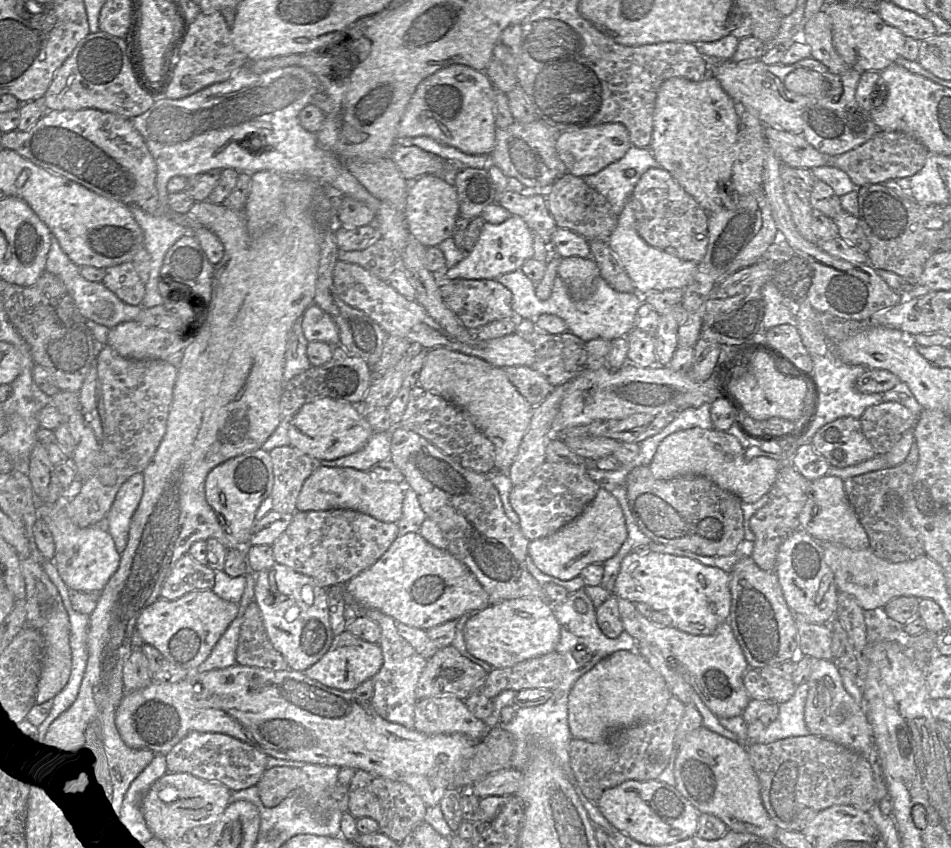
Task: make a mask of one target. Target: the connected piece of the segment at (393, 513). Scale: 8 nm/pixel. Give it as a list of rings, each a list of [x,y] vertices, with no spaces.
[[[321,466],[304,483],[298,496],[297,511],[323,511],[351,509],[374,517],[386,523],[398,523],[402,517],[405,483],[381,482],[369,471],[350,467]]]

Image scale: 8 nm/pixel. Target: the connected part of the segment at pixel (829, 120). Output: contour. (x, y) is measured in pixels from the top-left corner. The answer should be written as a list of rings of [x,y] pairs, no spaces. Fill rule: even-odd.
[[[812,56],[794,64],[765,64],[761,59],[735,62],[725,60],[711,62],[712,75],[719,81],[726,93],[754,113],[764,125],[800,135],[819,152],[835,156],[848,152],[873,137],[878,127],[870,111],[863,109],[856,99],[856,89],[864,71],[849,68],[842,74],[832,73],[827,66]],[[798,68],[816,71],[835,88],[832,99],[816,98],[794,93],[785,87],[785,78]]]

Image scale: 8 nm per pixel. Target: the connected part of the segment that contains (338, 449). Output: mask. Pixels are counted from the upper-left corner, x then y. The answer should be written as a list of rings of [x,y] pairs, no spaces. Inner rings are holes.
[[[320,399],[305,404],[288,426],[289,445],[321,461],[335,460],[361,450],[373,435],[365,416],[353,404]]]

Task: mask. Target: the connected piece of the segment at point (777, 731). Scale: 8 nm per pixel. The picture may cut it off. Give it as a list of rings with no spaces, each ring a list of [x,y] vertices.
[[[801,683],[787,702],[779,704],[777,718],[759,735],[755,743],[767,744],[776,740],[810,735],[804,720],[808,684]]]

